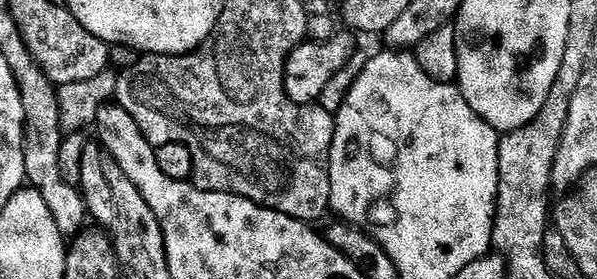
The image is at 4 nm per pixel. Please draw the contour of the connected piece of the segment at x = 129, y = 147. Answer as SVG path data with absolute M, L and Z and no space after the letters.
M107 104L101 107L96 118L97 128L100 132L99 141L107 155L112 156L121 172L126 176L125 181L136 186L141 192L146 204L150 206L160 222L167 253L170 250L170 226L166 226L166 218L162 218L162 202L170 202L170 206L174 206L174 194L170 194L170 190L174 190L174 186L184 186L188 180L178 181L161 171L157 149L153 148L144 138L134 118L123 107L117 104Z

